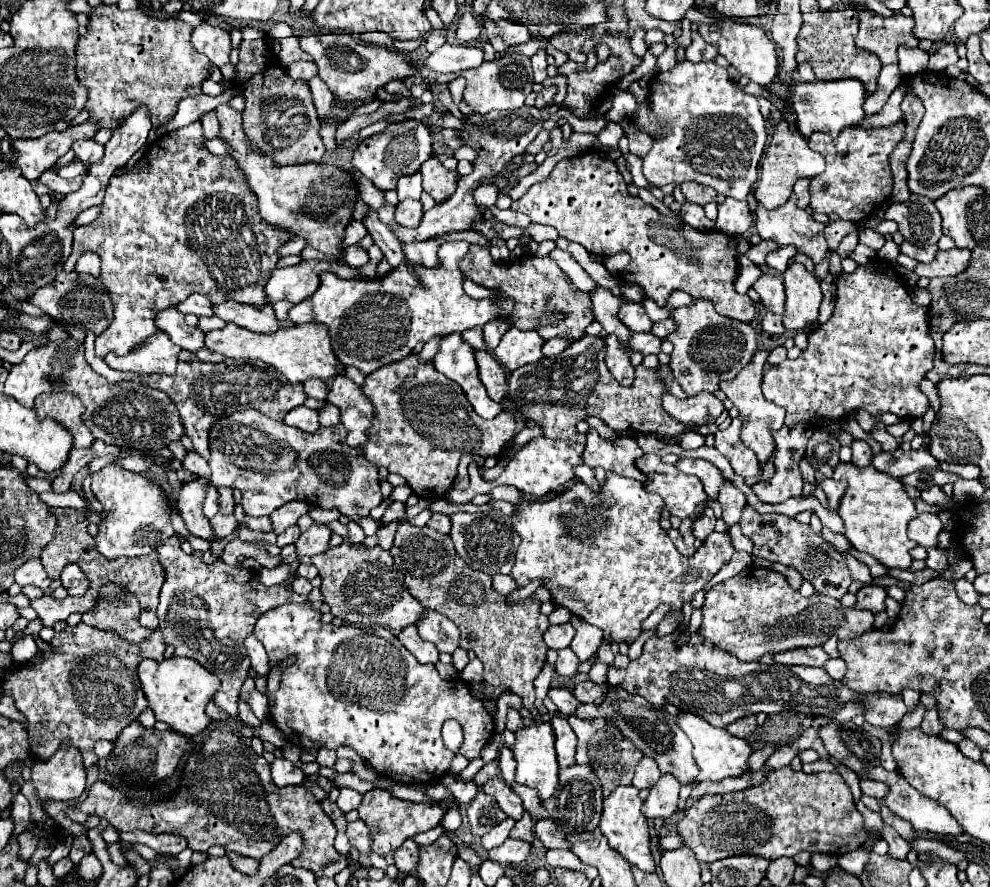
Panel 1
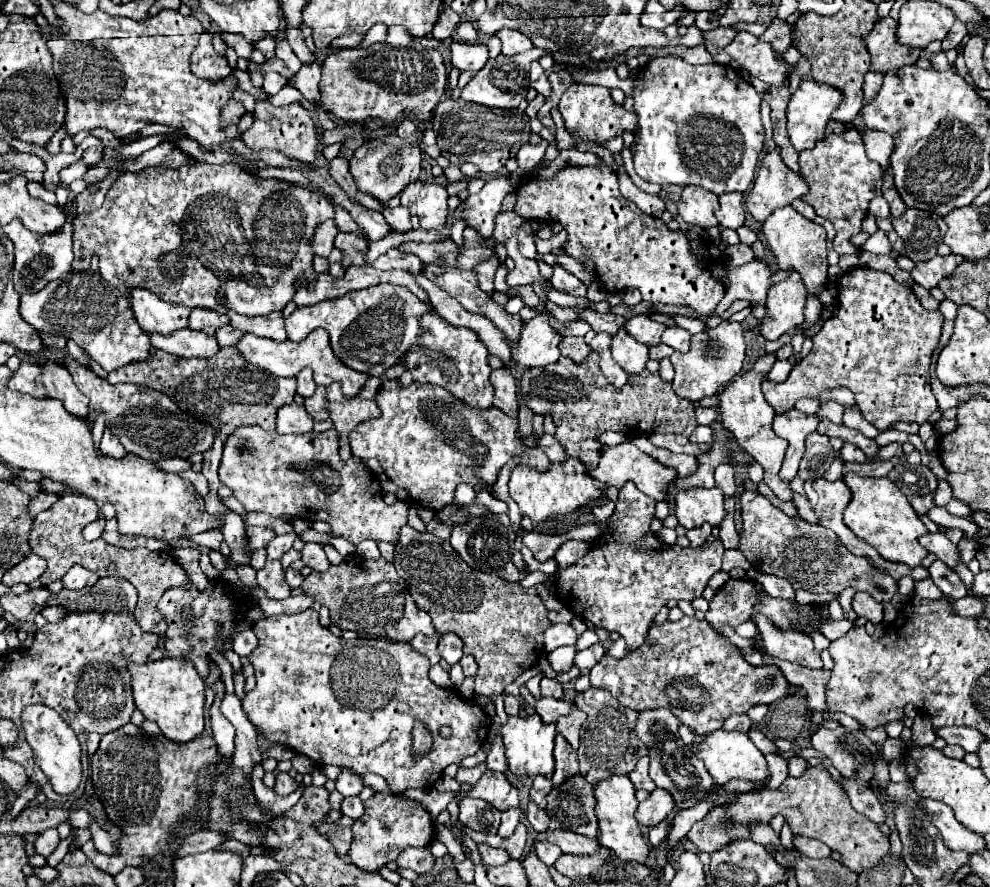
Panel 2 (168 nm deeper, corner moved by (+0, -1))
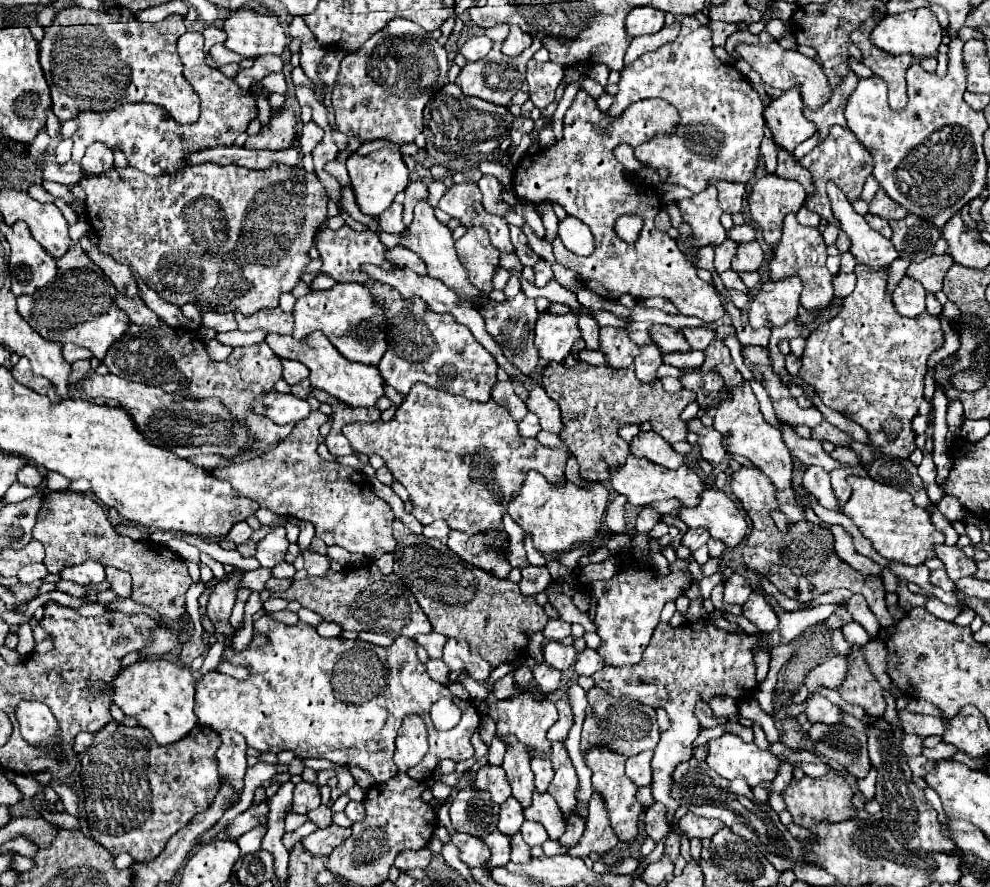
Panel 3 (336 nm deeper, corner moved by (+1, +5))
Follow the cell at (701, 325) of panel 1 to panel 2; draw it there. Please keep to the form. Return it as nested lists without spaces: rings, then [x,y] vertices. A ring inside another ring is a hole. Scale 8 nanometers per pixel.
[[[722,322],[716,328],[706,328],[704,332],[692,336],[690,352],[686,354],[674,352],[670,356],[670,362],[676,372],[672,388],[676,388],[676,394],[680,398],[686,398],[690,402],[696,402],[704,396],[716,396],[728,382],[732,382],[734,376],[740,374],[744,356],[746,356],[746,340],[742,334],[742,324]]]

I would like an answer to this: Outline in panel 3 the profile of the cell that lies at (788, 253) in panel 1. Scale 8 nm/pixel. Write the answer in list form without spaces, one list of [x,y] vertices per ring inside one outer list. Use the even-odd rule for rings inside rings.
[[[749,224],[733,226],[733,230],[729,232],[729,236],[731,236],[735,242],[753,242],[753,240],[755,240],[755,230],[753,230],[753,226],[749,226]]]

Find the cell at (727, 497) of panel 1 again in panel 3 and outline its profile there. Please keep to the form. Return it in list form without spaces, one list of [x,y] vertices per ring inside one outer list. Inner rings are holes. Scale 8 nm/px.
[[[699,418],[689,420],[689,430],[699,434],[699,450],[701,450],[701,456],[703,456],[713,468],[721,468],[721,464],[725,462],[727,452],[725,452],[723,444],[721,444],[719,434],[715,434],[713,428],[705,428]]]

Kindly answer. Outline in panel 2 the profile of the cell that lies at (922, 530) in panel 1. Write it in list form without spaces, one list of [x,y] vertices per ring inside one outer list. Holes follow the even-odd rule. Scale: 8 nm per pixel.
[[[942,532],[922,536],[922,538],[920,538],[920,544],[922,544],[928,552],[932,552],[938,560],[942,560],[944,564],[948,564],[948,568],[954,568],[956,564],[962,562],[956,544],[952,544]]]

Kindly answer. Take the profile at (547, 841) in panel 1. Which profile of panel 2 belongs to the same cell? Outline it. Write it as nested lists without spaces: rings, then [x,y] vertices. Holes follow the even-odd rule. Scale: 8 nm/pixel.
[[[528,800],[528,808],[526,808],[526,818],[530,822],[530,826],[536,832],[544,832],[548,828],[548,814],[542,808],[536,808],[536,804],[532,804],[532,800]]]

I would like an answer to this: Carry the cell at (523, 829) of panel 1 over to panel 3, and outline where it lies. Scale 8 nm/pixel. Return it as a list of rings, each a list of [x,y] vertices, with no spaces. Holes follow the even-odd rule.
[[[495,830],[485,840],[487,840],[487,846],[491,848],[489,866],[491,868],[505,866],[509,862],[509,856],[511,856],[511,838],[505,834],[499,834],[499,830]]]

